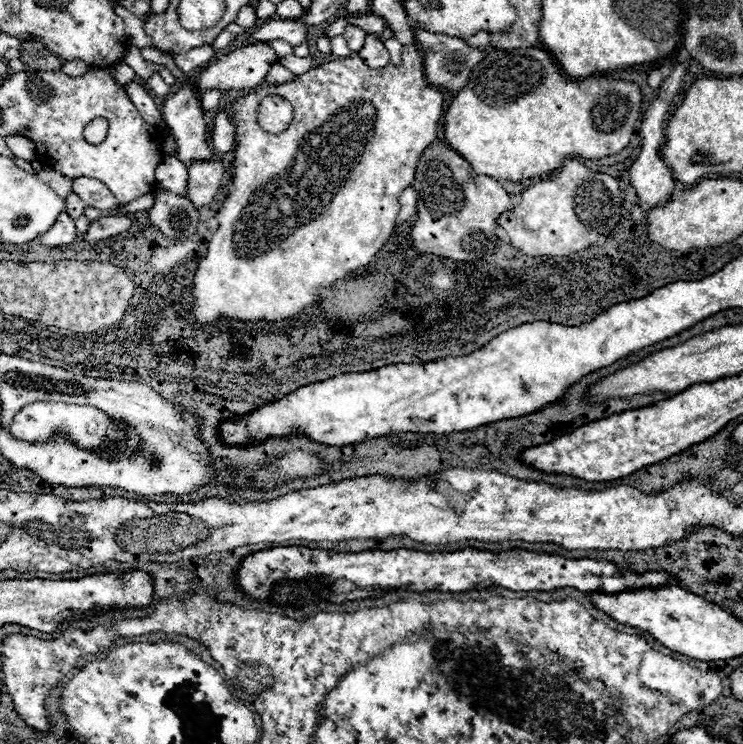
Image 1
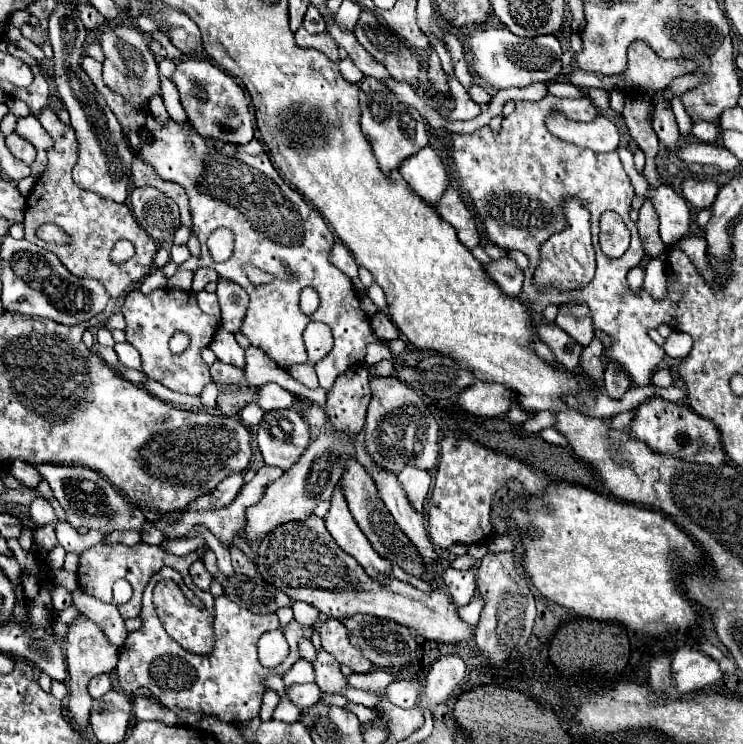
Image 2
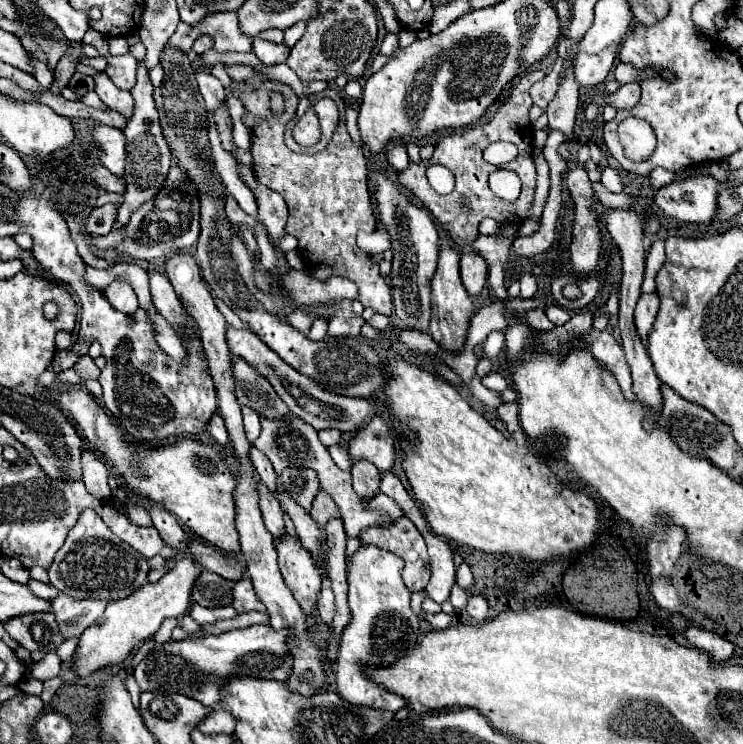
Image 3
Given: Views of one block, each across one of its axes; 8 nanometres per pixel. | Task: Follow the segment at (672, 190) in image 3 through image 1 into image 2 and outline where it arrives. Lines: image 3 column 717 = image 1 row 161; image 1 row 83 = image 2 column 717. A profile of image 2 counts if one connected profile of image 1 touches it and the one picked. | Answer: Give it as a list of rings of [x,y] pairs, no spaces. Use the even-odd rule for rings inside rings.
[[[684,178],[684,186],[682,186],[682,192],[684,192],[684,198],[688,200],[688,204],[696,210],[702,210],[702,208],[710,208],[716,194],[718,194],[719,187],[716,186],[716,182],[712,180],[698,180],[698,178]]]

